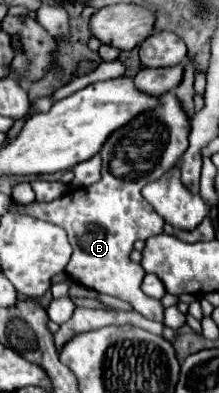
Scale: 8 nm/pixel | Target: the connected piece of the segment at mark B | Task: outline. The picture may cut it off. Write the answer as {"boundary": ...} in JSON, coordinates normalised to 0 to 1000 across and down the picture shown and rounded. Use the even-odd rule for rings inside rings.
{"boundary":[[[758,234],[731,249],[740,249],[740,260],[703,285],[676,285],[676,290],[648,290],[648,295],[612,300],[594,316],[530,331],[484,356],[484,366],[457,382],[457,397],[466,397],[466,453],[457,453],[457,463],[438,463],[438,468],[420,468],[384,483],[365,483],[365,478],[333,483],[320,494],[311,491],[265,504],[265,509],[210,514],[210,519],[174,519],[174,514],[146,514],[146,519],[119,519],[119,524],[82,519],[82,545],[137,545],[155,555],[219,560],[237,570],[283,575],[311,590],[311,611],[338,631],[338,646],[311,667],[301,697],[347,723],[374,723],[374,728],[393,728],[411,738],[438,738],[457,748],[530,753],[530,758],[584,768],[648,804],[667,804],[685,814],[721,814],[721,819],[749,814],[749,784],[740,784],[731,763],[703,763],[703,758],[685,758],[648,743],[639,723],[648,723],[667,692],[648,692],[639,672],[612,672],[594,662],[594,641],[612,636],[621,611],[740,595],[749,570],[758,570],[740,560],[740,550],[721,550],[721,539],[703,539],[703,529],[685,529],[685,519],[658,509],[648,478],[676,463],[721,458],[785,422],[804,422],[822,397],[840,392],[840,382],[858,377],[858,295],[849,295],[849,285],[831,280],[813,249],[785,234]]]}

